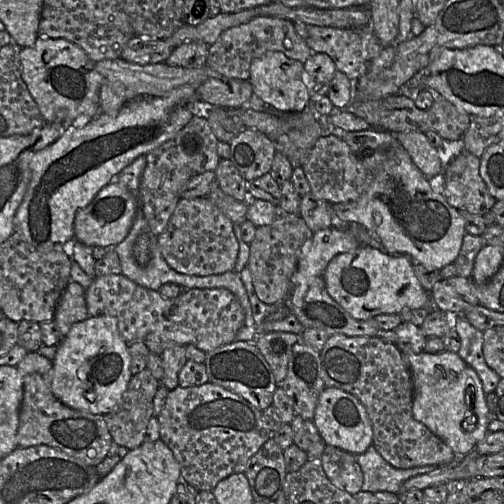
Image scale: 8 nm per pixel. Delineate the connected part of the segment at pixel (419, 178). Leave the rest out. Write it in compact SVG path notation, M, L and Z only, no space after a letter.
M398 142L391 156L374 172L374 177L356 201L331 203L334 225L362 226L390 251L408 255L412 263L440 271L457 259L466 235L465 221L443 195L444 174L428 179Z

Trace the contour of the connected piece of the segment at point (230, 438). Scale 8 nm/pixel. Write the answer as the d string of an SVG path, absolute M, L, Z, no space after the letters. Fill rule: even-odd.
M211 382L188 388L178 386L171 390L156 417L160 425L160 439L172 450L180 465L181 480L199 491L212 491L222 479L244 473L250 458L274 434L265 424L259 409L238 394Z

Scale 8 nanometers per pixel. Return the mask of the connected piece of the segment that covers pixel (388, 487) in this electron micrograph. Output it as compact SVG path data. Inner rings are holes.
M370 446L366 452L355 455L355 457L363 472L361 490L371 493L387 491L399 494L400 488L405 481L432 472L439 467L437 465L427 465L398 469L389 464L374 446Z

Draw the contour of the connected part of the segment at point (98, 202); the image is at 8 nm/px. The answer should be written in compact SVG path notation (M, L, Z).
M115 181L103 187L74 218L74 240L90 247L114 248L128 235L134 222L138 202L136 196Z

